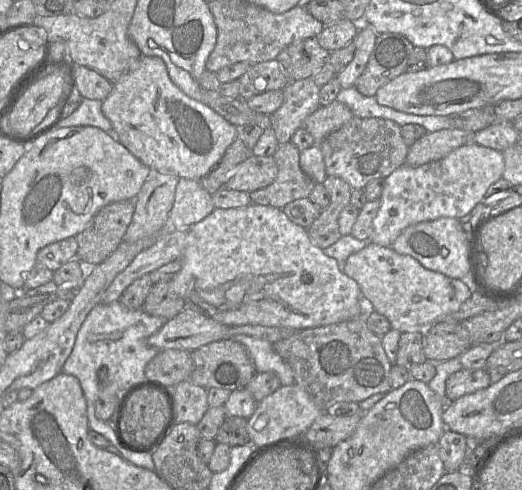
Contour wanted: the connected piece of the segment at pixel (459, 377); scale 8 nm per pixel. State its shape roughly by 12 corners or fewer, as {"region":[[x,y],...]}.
{"region":[[463,368],[447,378],[450,401],[487,388],[485,369]]}

